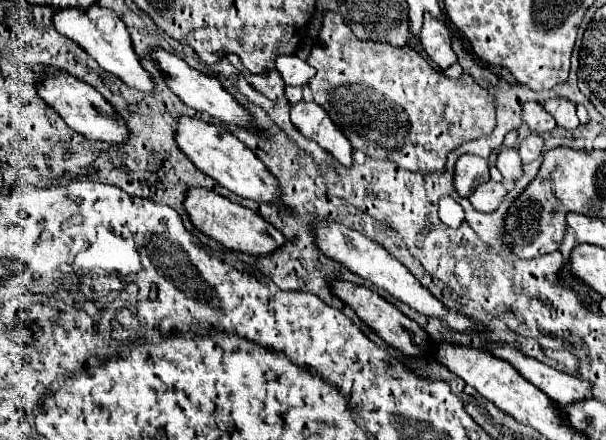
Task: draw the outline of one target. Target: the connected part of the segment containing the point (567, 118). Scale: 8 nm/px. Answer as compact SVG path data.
M555 98L555 100L547 100L545 102L545 110L551 112L551 116L555 118L557 126L567 128L567 130L575 130L579 126L579 118L575 114L575 106L567 100L567 98Z

